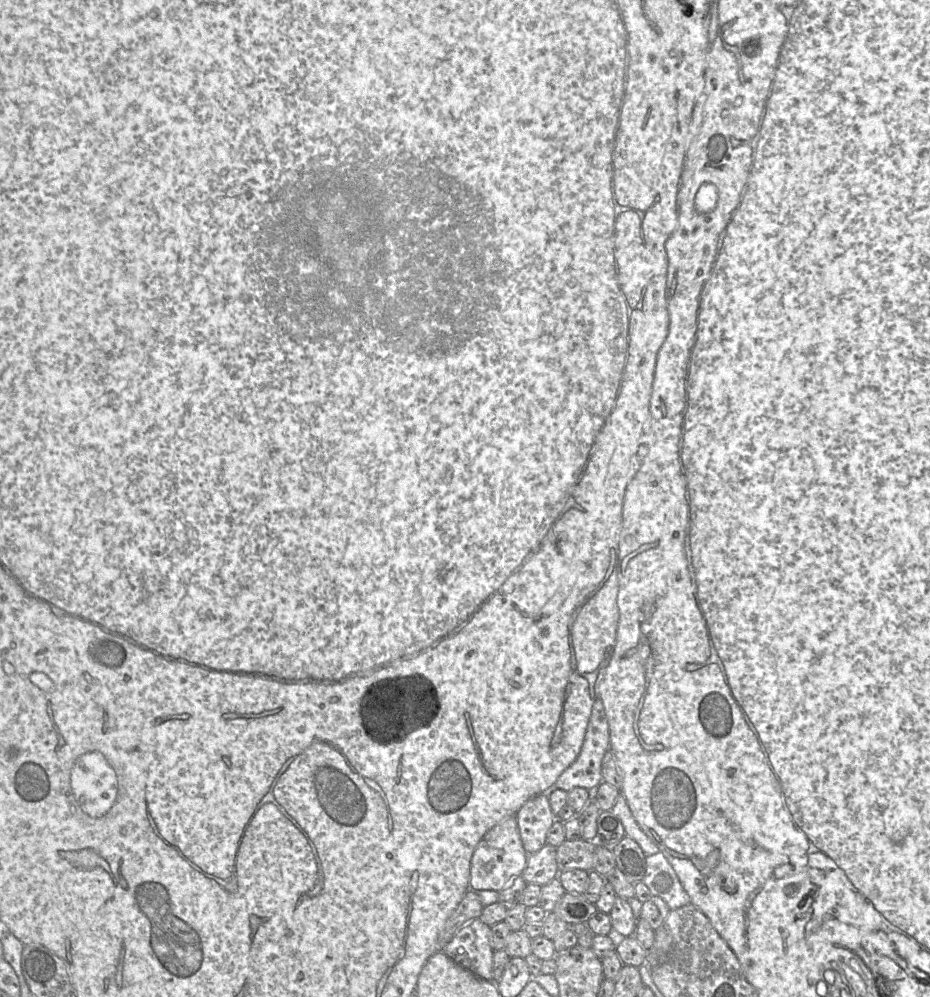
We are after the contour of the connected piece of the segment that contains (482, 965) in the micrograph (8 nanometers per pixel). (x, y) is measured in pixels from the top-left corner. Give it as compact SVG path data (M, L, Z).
M476 918L463 926L443 951L476 976L492 980L494 950L490 944L490 932L491 927Z

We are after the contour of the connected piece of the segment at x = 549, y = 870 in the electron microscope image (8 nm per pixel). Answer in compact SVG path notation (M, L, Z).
M545 844L539 851L529 854L526 867L520 875L527 884L543 886L558 878L556 848Z

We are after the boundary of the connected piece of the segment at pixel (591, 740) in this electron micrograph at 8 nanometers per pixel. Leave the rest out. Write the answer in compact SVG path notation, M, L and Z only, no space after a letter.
M596 699L581 750L575 761L558 777L555 788L567 793L576 787L594 791L603 781L602 761L609 748L608 720L601 699Z

